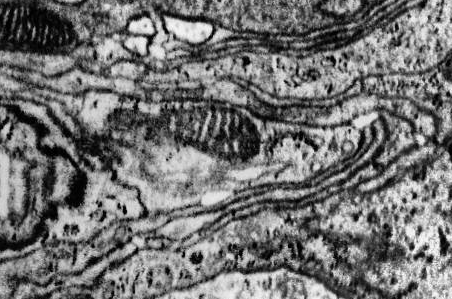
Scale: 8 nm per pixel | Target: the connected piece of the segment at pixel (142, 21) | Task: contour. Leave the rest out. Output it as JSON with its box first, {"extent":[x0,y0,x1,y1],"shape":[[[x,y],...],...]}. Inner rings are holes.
{"extent":[126,16,154,36],"shape":[[[138,16],[138,18],[132,18],[128,22],[128,28],[126,32],[130,34],[144,34],[144,36],[154,36],[154,24],[150,20],[150,16]]]}

